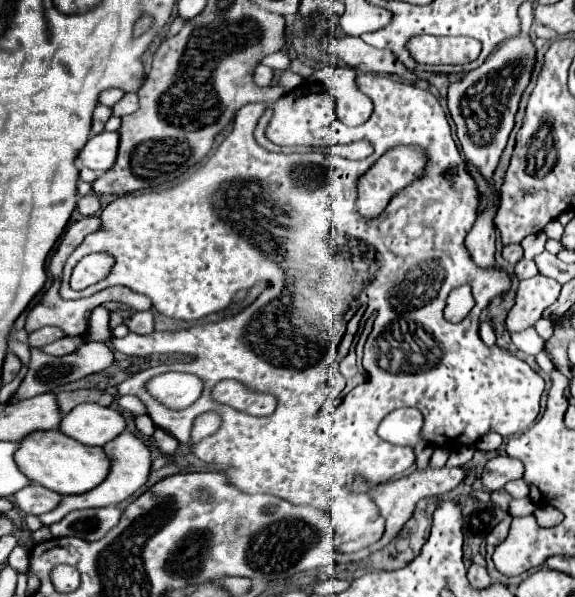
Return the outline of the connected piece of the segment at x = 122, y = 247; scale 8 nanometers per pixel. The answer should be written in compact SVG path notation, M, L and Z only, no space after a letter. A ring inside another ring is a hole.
M360 75L360 77L358 77L358 79L356 79L356 83L358 83L358 89L360 89L360 91L362 91L362 93L364 93L364 95L368 95L368 97L370 97L370 99L372 99L372 103L374 103L374 111L372 111L372 117L370 117L370 119L368 119L368 121L366 121L366 123L364 123L364 125L362 125L362 127L358 127L358 139L362 139L362 137L364 137L364 139L368 139L368 141L370 141L370 143L372 143L372 145L374 145L374 153L372 153L372 155L370 155L370 157L366 157L366 159L362 159L362 161L348 161L348 159L342 159L342 157L338 157L338 155L326 155L326 153L290 153L290 155L284 155L284 153L270 153L270 151L266 151L266 149L262 149L262 147L260 147L260 145L258 145L258 143L256 143L256 141L254 141L254 135L252 135L252 131L254 131L254 127L256 127L256 123L258 123L258 119L260 119L260 115L262 115L262 111L264 111L264 107L266 107L266 105L262 105L262 103L250 103L250 105L246 105L246 107L242 107L242 109L240 109L240 111L238 111L238 113L236 113L236 119L234 119L234 129L232 129L232 133L230 133L230 135L228 135L228 137L226 137L226 139L224 139L224 141L222 141L222 145L220 145L220 147L218 147L218 149L216 149L216 153L214 153L214 155L212 155L212 157L210 157L210 159L208 159L208 161L206 161L206 165L204 165L204 167L200 167L200 169L198 169L198 171L196 171L196 173L192 173L192 175L190 175L190 177L188 177L188 179L186 179L186 181L182 181L182 183L178 183L178 185L174 185L174 187L170 187L170 189L166 189L166 191L160 191L160 193L158 193L158 191L152 191L152 193L128 193L128 195L122 195L122 197L118 197L118 199L116 199L116 201L112 201L112 203L110 203L110 205L106 205L106 207L104 207L104 209L102 209L102 213L100 213L100 221L102 221L102 225L100 225L100 229L98 229L98 231L94 231L94 233L90 233L90 235L86 235L86 239L84 239L84 241L82 241L82 243L80 243L80 247L78 247L78 249L76 249L76 251L74 251L74 253L72 253L72 255L70 255L70 257L68 257L68 261L66 261L66 265L64 265L64 275L62 275L62 287L60 287L60 297L62 297L62 299L80 299L80 297L88 297L88 295L92 295L92 293L96 293L96 291L100 291L100 289L106 289L106 287L112 287L112 285L124 285L124 287L128 287L128 289L132 289L132 291L136 291L136 293L142 293L142 295L146 295L146 297L150 297L150 299L152 299L152 307L154 307L154 309L156 309L156 311L158 311L158 313L162 313L162 315L166 315L166 317L170 317L170 318L172 318L172 319L176 319L176 320L183 320L183 321L196 321L196 320L199 320L199 319L202 319L202 318L203 318L203 317L205 317L205 316L207 316L207 315L210 315L210 313L216 313L216 311L221 311L221 310L223 310L223 309L226 309L226 308L227 308L227 307L228 307L228 306L229 306L229 305L230 305L230 304L231 304L231 301L232 301L232 295L234 295L234 293L236 293L236 292L237 292L237 291L238 291L238 289L252 289L252 285L258 285L258 296L259 296L259 295L260 295L260 297L258 297L258 299L256 299L256 301L254 301L254 303L252 303L252 305L250 305L250 307L246 307L246 309L244 309L244 311L240 311L240 313L238 313L238 315L234 315L234 316L233 316L233 317L229 317L229 318L224 318L224 319L222 319L222 321L218 321L218 323L206 323L206 325L196 325L196 327L192 327L192 329L188 329L188 331L174 331L174 333L152 333L152 335L150 335L150 337L142 337L142 335L126 335L126 337L124 337L124 339L114 339L114 337L112 337L112 339L110 339L110 341L112 341L112 347L114 347L114 349L116 349L116 351L120 351L120 353L134 353L134 355L154 355L154 353L186 353L186 355L192 355L192 357L193 357L193 359L192 359L192 361L190 361L190 363L178 363L178 365L158 365L158 366L155 366L155 367L150 367L150 369L144 369L144 371L140 371L140 373L136 373L136 375L132 375L132 377L128 377L128 379L126 379L126 381L122 381L122 383L120 383L120 385L118 385L118 393L120 393L120 395L136 395L136 397L138 397L138 399L140 399L140 401L142 401L142 403L144 403L144 405L146 405L146 409L148 409L148 417L150 417L150 419L152 419L152 423L154 423L154 425L156 425L156 427L162 427L162 429L166 429L166 431L170 431L170 433L172 433L172 435L176 435L176 439L178 439L178 441L190 441L190 429L192 429L192 421L194 421L194 419L196 419L196 417L198 417L198 415L202 415L202 413L206 413L206 411L216 411L216 413L220 413L220 417L222 417L222 425L220 425L220 429L218 429L218 431L216 431L216 433L214 433L214 435L210 435L210 437L206 437L206 439L204 439L204 441L216 441L216 447L222 447L222 449L224 449L224 455L216 455L216 449L204 449L204 443L200 443L200 441L198 441L198 443L192 443L192 441L190 441L190 443L180 443L180 445L186 445L186 447L188 447L188 445L190 445L190 447L188 447L188 453L190 453L190 455L194 455L194 457L198 457L198 459L202 459L202 461L206 461L206 463L214 463L214 465L220 465L220 467L222 467L222 469L223 469L223 471L222 471L222 473L224 473L224 475L226 475L226 477L228 477L228 483L230 483L230 485L234 485L234 487L238 487L238 489L240 489L240 491L242 491L242 493L250 493L250 495L254 495L254 493L270 493L270 495L274 495L274 497L282 497L282 499L284 499L284 501L290 501L290 503L292 503L292 505L310 505L310 507L314 507L314 509L319 509L319 510L321 510L321 511L323 511L323 512L326 512L326 513L329 513L329 514L330 514L330 517L332 517L332 521L334 521L334 525L335 525L335 534L334 534L334 543L336 543L336 549L338 549L338 551L340 551L340 553L354 553L354 551L360 551L360 549L364 549L364 547L368 547L368 545L374 545L374 543L376 543L376 541L380 541L380 537L382 537L382 533L384 533L384 519L382 519L382 517L380 517L380 515L378 515L378 509L376 509L376 505L374 505L374 503L373 503L373 501L372 501L372 500L371 500L371 499L370 499L370 497L369 497L369 495L368 495L368 494L367 494L367 493L364 493L364 494L359 494L359 493L358 493L358 494L357 494L357 493L348 493L348 491L346 491L346 489L344 489L344 485L346 485L346 483L348 483L348 481L350 481L350 479L352 479L352 477L354 477L354 473L360 473L360 475L364 475L364 477L366 477L366 479L370 479L370 481L372 481L372 483L384 483L384 481L388 481L388 479L390 479L390 477L394 477L394 475L398 475L398 473L404 473L404 471L408 471L408 469L410 469L410 465L414 465L414 449L410 449L410 447L400 447L400 445L390 445L390 443L386 443L386 441L382 441L382 439L380 439L380 437L378 437L378 435L376 435L376 427L378 427L378 423L380 423L380 421L382 421L382 419L384 419L384 417L385 417L385 416L386 416L386 415L388 415L388 414L389 414L389 413L390 413L390 411L394 411L394 409L396 409L396 407L416 407L416 409L420 409L420 413L422 413L422 415L424 415L424 427L422 427L422 439L424 439L424 441L430 441L430 445L434 445L434 447L442 447L442 449L448 449L448 451L456 451L456 449L462 449L462 447L474 447L474 445L476 445L476 443L478 443L478 441L480 441L480 439L482 439L482 437L484 437L484 435L486 435L486 433L490 433L490 431L494 431L494 433L498 433L498 435L502 435L502 437L512 437L512 435L516 435L516 433L522 433L522 431L526 431L526 429L528 429L528 427L530 427L530 425L534 425L534 421L536 421L536 417L538 417L538 411L540 411L540 395L542 395L542 391L544 391L544 379L542 379L542 377L540 377L540 375L538 375L538 373L536 373L536 371L532 371L532 369L530 369L530 365L528 365L528 363L526 363L526 361L522 361L522 359L518 359L518 357L514 357L514 355L512 355L512 353L508 353L508 351L506 351L506 349L500 349L500 347L488 347L488 345L484 345L484 341L482 341L482 339L481 339L481 338L480 338L480 336L479 336L479 323L480 323L480 322L479 322L479 316L480 316L480 311L482 311L482 309L484 309L484 307L486 307L486 305L488 305L488 303L490 303L490 301L492 301L492 299L494 299L494 297L498 297L498 295L502 295L502 293L504 293L504 291L508 291L508 287L510 287L510 279L508 279L508 273L506 273L506 271L502 271L502 269L498 269L498 267L492 267L492 269L480 269L480 267L476 267L476 265L474 265L474 263L472 263L472 259L470 259L470 255L468 255L468 251L466 251L466 247L464 247L464 237L466 237L466 235L468 235L468 231L470 231L470 229L472 229L472 225L474 225L474 221L476 221L476 219L478 219L478 205L480 205L480 191L478 191L478 189L476 189L476 184L475 184L475 181L474 181L474 179L473 179L473 178L472 178L472 177L471 177L471 175L470 175L470 174L469 174L469 172L468 172L468 171L467 171L467 169L466 169L466 161L464 161L464 159L463 159L463 158L462 158L462 155L460 155L460 151L458 151L458 147L456 147L456 143L454 143L454 139L452 139L452 133L450 133L450 123L448 123L448 119L446 119L446 113L444 113L444 109L442 109L442 107L440 107L440 103L438 103L438 99L436 99L436 97L432 97L432 93L430 93L430 91L422 91L422 89L414 89L414 87L410 87L410 85L406 85L406 83L402 83L402 81L394 81L394 79L378 79L378 77L376 77L376 75ZM398 145L422 145L422 149L426 149L426 153L430 153L430 165L428 165L428 167L426 167L426 177L420 177L420 179L418 179L418 181L414 181L414 185L408 185L408 187L406 187L406 189L402 189L402 193L396 193L396 195L394 195L394 197L392 197L392 201L390 201L390 205L388 205L388 207L386 207L386 209L384 209L384 211L382 211L382 213L380 213L380 215L378 215L378 217L374 217L374 219L366 219L366 217L362 217L362 215L360 215L360 213L358 213L358 211L348 211L348 209L346 209L346 211L338 211L338 209L336 209L336 203L348 203L348 201L354 201L354 199L356 199L356 181L358 181L358 177L362 177L362 173L366 173L366 169L368 169L368 167L370 167L370 165L374 165L374 161L378 161L378 157L382 157L382 153L386 153L386 151L388 151L388 149L392 149L392 147L398 147ZM318 187L336 187L336 189L338 189L338 191L340 191L340 193L342 193L342 199L334 199L334 197L326 197L326 203L324 203L324 201L320 201L320 197L318 197ZM302 235L312 235L312 247L310 247L310 251L308 251L308 249L306 249L306 247L304 247L304 241L300 241L300 245L298 245L298 237L300 237L300 239L302 239ZM98 251L108 251L108 253L112 253L112 255L114 255L114 257L116 257L116 263L114 263L114 267L112 267L112 271L110 271L110 275L108 275L108 277L106 277L106 279L104 279L104 281L100 281L100 283L96 283L96 285L90 285L90 287L86 287L86 289L82 289L82 291L72 291L72 289L70 289L70 285L68 285L68 275L70 275L70 273L72 273L72 269L74 269L74 265L76 265L76 263L78 263L78 261L80 261L80 259L82 259L82 257L84 257L84 255L90 255L90 253L98 253ZM318 251L328 251L328 259L326 259L326 255L324 255L324 257L322 257L322 259L320 259L320 255L318 255ZM460 285L470 285L470 287L472 287L472 295L474 295L474 299L476 299L476 305L474 305L474 309L472 309L472 311L470 311L470 315L468 315L468 317L466 317L466 319L464 319L464 321L462 321L462 323L456 323L456 325L454 325L454 323L448 323L448 321L446 321L446 319L444 319L444 317L442 317L442 309L444 309L444 303L446 303L446 297L448 297L448 293L450 293L450 291L452 291L452 289L454 289L454 287L460 287ZM370 291L372 291L372 293L374 293L374 299L376 299L376 319L374 319L374 327L372 327L372 331L370 331L370 335L368 335L368 341L366 341L366 347L364 347L364 359L362 359L362 365L364 365L364 371L366 371L366 379L364 379L364 383L360 383L360 385L356 385L356 387L354 387L354 389L352 389L352 391L350 391L350 393L348 393L348 395L346 395L346 397L344 397L344 398L343 398L343 399L342 399L342 401L341 401L341 403L340 403L340 405L338 405L338 407L336 407L336 409L334 409L334 411L331 411L331 378L335 378L335 375L337 375L337 374L340 374L340 372L339 372L339 363L338 363L338 361L336 361L336 363L333 363L333 364L332 364L332 365L322 365L322 362L320 362L320 363L318 363L318 364L316 364L316 365L314 365L314 366L310 366L310 367L308 367L308 368L306 368L306 357L310 357L310 345L322 345L322 359L324 359L324 357L326 357L326 353L328 353L328 351L330 351L330 349L332 349L332 347L334 347L334 345L336 345L336 343L340 343L340 341L342 341L342 335L344 335L344 331L346 331L346 323L348 323L348 319L350 319L350 317L352 317L352 315L354 315L354 313L356 313L356 309L358 309L358 307L360 307L360 295L362 295L362 293L370 293ZM384 303L388 303L388 313L386 313L386 311L384 311L384 307L382 307L382 305L384 305ZM412 325L416 325L416 331L418 331L418 327L420 327L420 329L422 329L422 331L424 331L424 335L422 335L422 341L424 341L424 343L426 343L426 345L414 345L414 347L412 347L412 331L414 331L414 329L412 329ZM414 349L416 349L416 351L418 351L418 357L420 357L420 361L412 361L412 351L414 351ZM288 369L306 369L306 381L290 381L290 383L288 383ZM164 371L188 371L188 373L194 373L194 375L198 375L198 377L200 377L200 379L202 379L202 381L204 381L204 393L202 393L202 399L198 399L198 401L196 401L196 403L192 403L192 405L190 405L190 407L188 407L188 409L182 409L182 411L174 411L174 410L171 410L171 409L168 409L168 408L166 408L166 407L164 407L164 406L163 406L163 405L162 405L162 404L161 404L161 403L158 403L158 401L156 401L156 399L152 399L152 397L150 397L150 395L148 395L148 393L146 393L146 389L144 389L144 385L146 385L146 381L148 381L148 379L150 379L150 377L154 377L154 375L158 375L158 373L164 373ZM224 379L236 379L236 381L240 381L240 383L244 383L244 385L246 385L246 387L250 387L250 389L254 389L254 391L266 391L266 393L274 393L274 395L276 395L276 399L278 399L278 407L276 407L276 411L274 411L274 413L272 413L272 415L270 415L270 417L252 417L252 415L236 415L236 411L234 411L234 409L232 409L232 407L228 407L228 405L222 405L222 403L218 403L218 401L214 401L214 399L212 399L212 389L214 389L214 385L216 385L216 383L220 383L220 381L224 381Z

